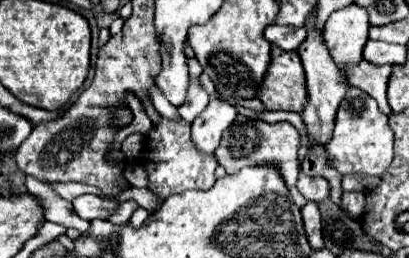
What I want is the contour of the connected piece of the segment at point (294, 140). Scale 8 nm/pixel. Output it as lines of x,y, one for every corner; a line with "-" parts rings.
237,115
233,125
229,125
229,129
225,129
221,145
215,151
215,157
217,157
219,165
223,165
229,175
239,173
243,167
273,165
281,173
293,201
299,207
303,207
305,197
301,197
301,193
297,191
297,177
299,177
297,151
299,151
299,147
301,147
301,135
291,123
285,123
285,121
283,123
265,123
265,121
255,121
255,119
247,119
243,115

